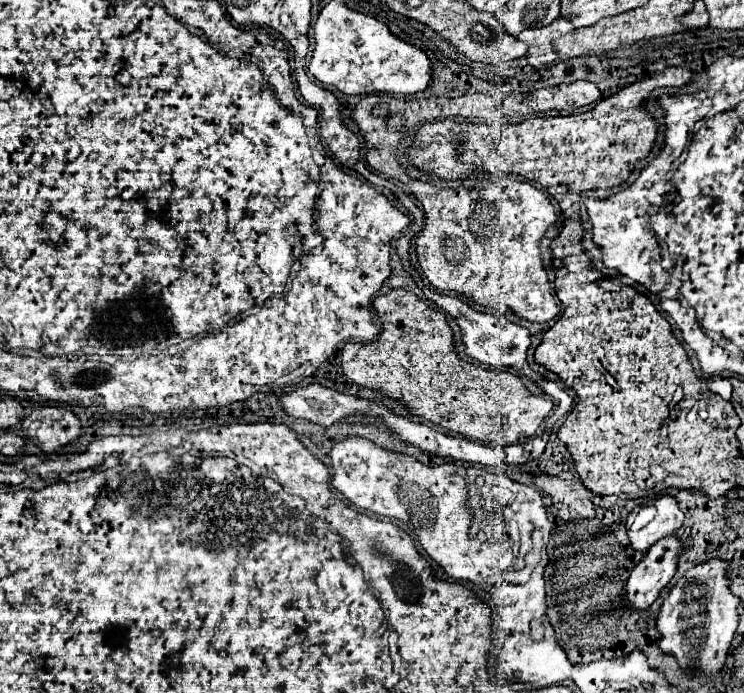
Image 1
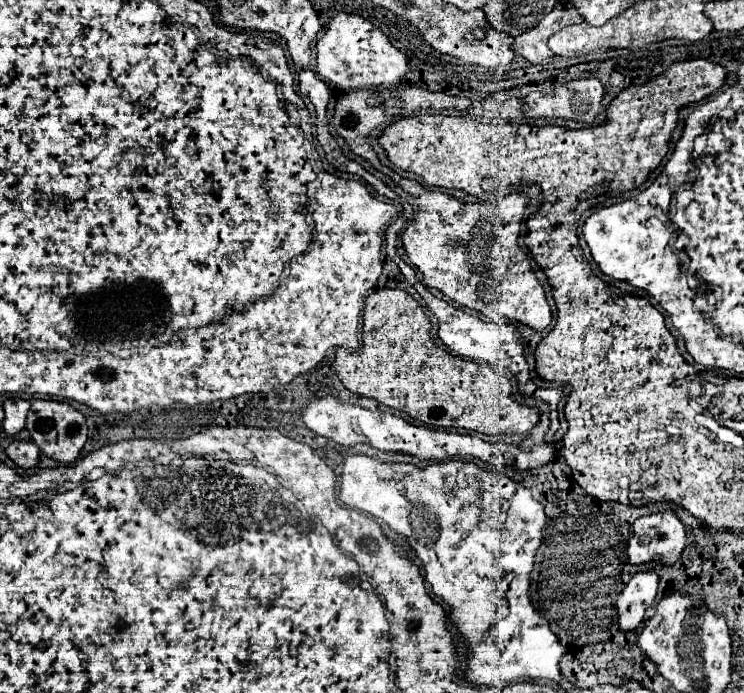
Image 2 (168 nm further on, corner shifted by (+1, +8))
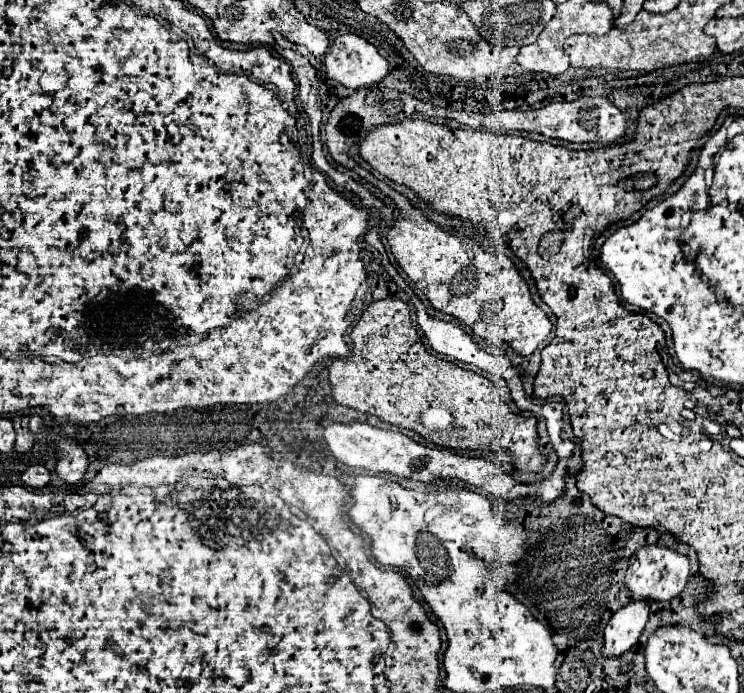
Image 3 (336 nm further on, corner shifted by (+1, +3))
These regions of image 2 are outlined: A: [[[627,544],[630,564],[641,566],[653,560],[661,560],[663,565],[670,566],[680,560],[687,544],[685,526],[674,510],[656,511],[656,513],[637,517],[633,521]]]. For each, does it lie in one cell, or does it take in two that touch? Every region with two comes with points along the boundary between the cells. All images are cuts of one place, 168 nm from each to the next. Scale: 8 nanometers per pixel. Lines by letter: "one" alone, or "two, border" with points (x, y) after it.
A: one

